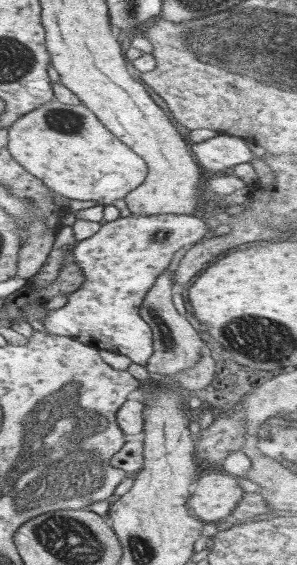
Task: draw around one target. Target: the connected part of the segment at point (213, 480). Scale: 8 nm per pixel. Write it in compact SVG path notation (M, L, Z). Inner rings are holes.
M201 471L190 483L190 493L186 500L186 507L193 517L205 523L226 523L230 520L230 512L243 496L243 491L236 485L237 477L223 475L216 472Z

